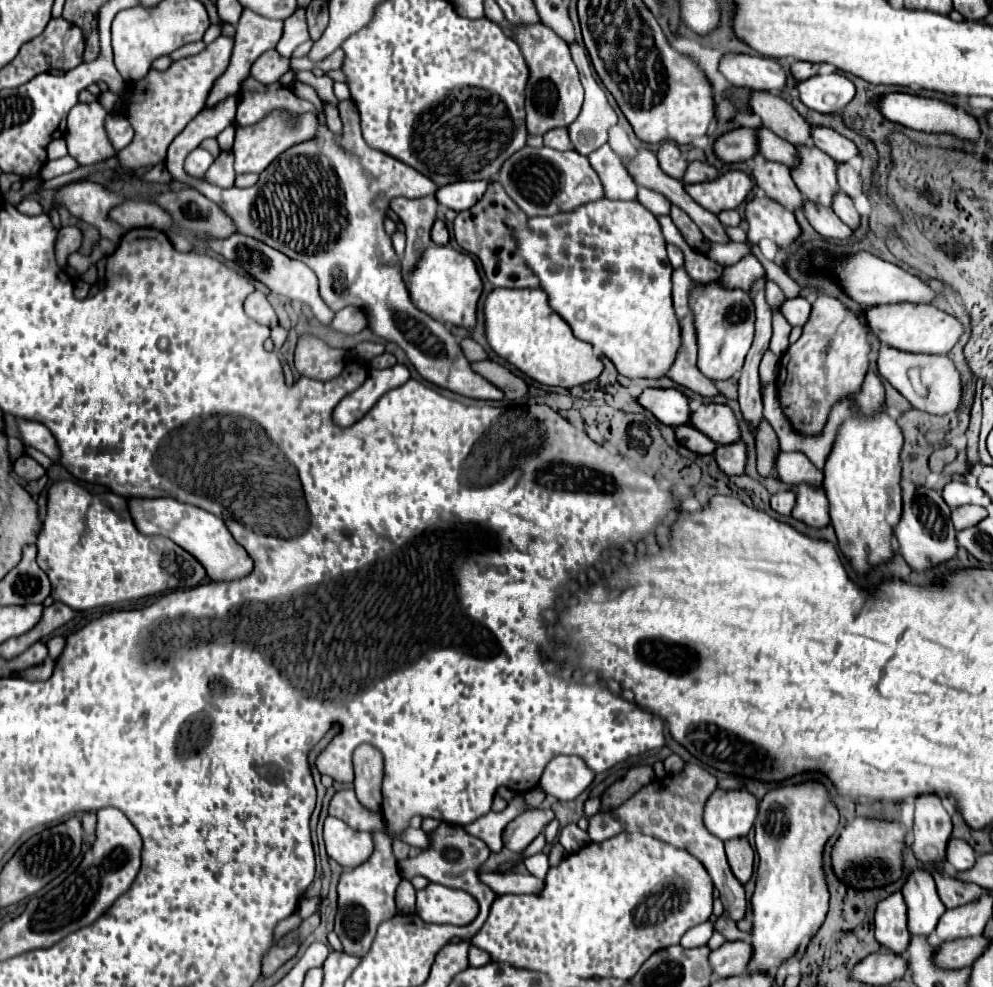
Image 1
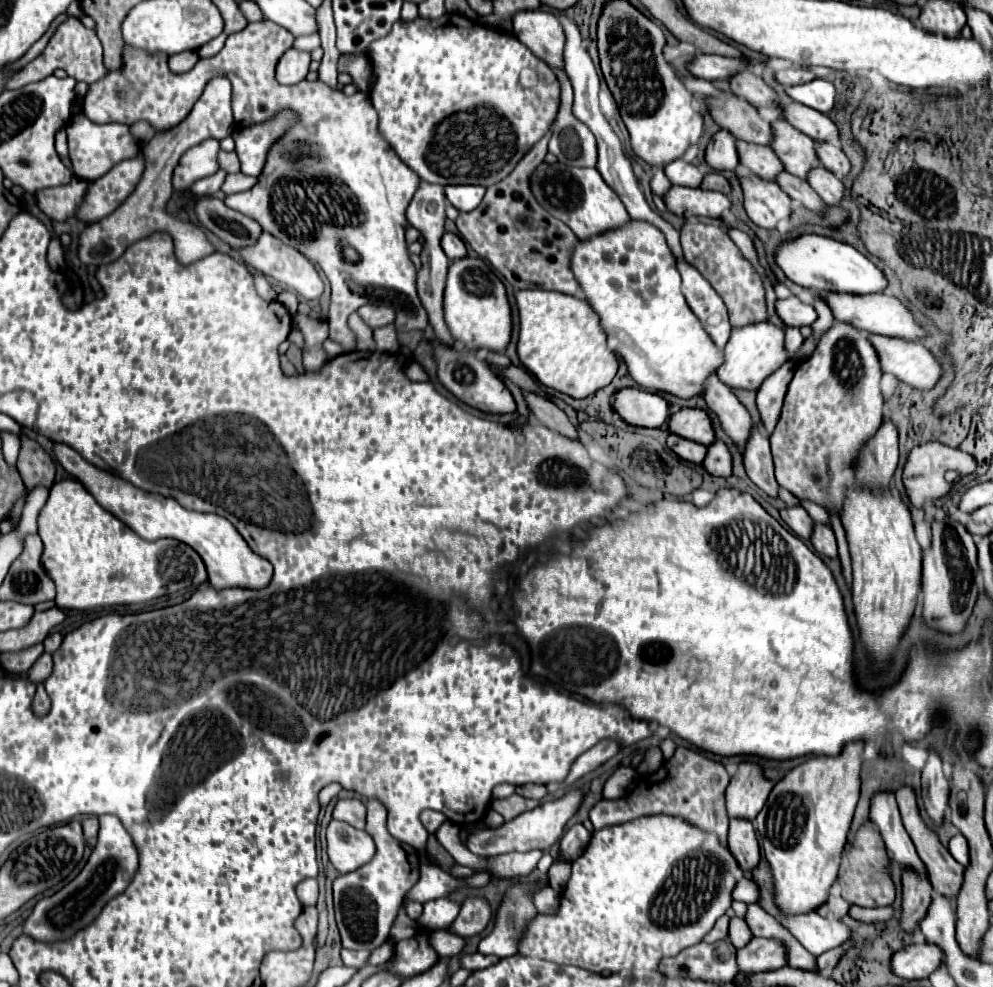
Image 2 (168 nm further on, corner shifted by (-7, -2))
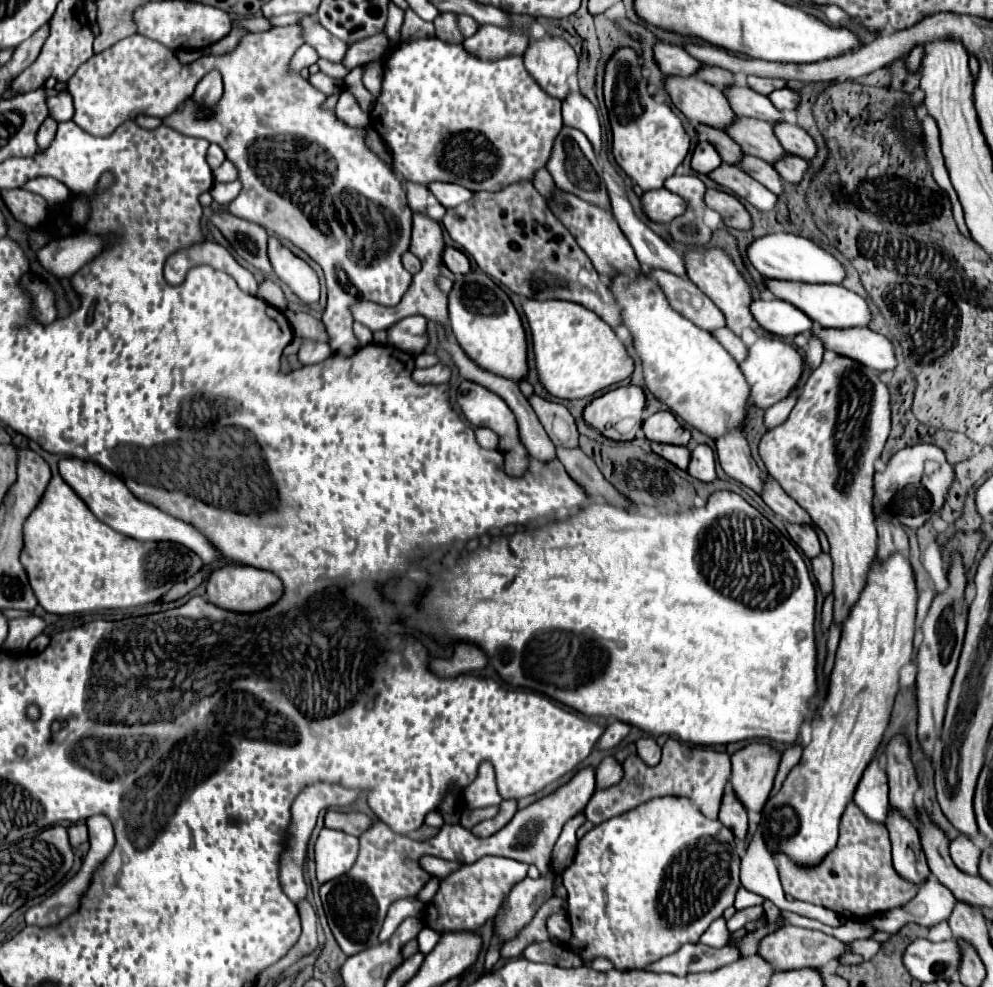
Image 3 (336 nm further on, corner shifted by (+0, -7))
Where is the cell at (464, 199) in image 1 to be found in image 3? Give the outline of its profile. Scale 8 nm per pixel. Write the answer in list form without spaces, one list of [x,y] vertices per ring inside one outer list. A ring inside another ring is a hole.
[[[435,181],[435,183],[429,183],[427,185],[429,191],[437,197],[437,201],[443,205],[443,207],[457,207],[459,203],[463,201],[469,201],[471,199],[471,191],[461,187],[461,185],[453,185],[453,183],[441,183],[441,181]]]

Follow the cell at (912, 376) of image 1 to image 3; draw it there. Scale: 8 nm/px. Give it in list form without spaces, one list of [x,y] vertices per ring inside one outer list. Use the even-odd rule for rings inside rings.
[[[847,327],[847,329],[811,329],[815,337],[823,343],[825,351],[857,359],[867,369],[889,371],[895,367],[893,345],[881,333],[871,331],[869,327]]]

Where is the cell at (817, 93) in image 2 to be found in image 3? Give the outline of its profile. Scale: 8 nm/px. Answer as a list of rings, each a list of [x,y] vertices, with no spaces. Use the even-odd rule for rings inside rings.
[[[787,87],[773,91],[769,95],[769,99],[779,111],[795,111],[795,107],[797,107],[797,93],[789,91]]]

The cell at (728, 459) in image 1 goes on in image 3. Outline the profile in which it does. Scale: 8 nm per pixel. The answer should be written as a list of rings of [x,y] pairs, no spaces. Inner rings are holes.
[[[695,445],[691,451],[691,463],[687,467],[689,475],[699,481],[715,481],[715,453],[709,445]]]

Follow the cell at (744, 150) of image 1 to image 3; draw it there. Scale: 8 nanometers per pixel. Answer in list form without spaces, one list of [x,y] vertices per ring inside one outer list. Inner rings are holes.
[[[699,141],[695,151],[693,151],[693,157],[691,157],[693,171],[697,171],[697,173],[711,173],[719,165],[721,165],[721,157],[715,151],[715,147],[711,143],[707,143],[707,141]]]

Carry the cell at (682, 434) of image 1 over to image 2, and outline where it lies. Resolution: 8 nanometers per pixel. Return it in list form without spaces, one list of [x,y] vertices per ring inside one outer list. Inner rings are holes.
[[[670,432],[668,436],[668,446],[684,460],[688,462],[694,462],[694,464],[700,464],[706,454],[708,454],[708,446],[702,446],[698,442],[692,442],[692,440],[686,440],[686,438],[680,438],[678,434]]]

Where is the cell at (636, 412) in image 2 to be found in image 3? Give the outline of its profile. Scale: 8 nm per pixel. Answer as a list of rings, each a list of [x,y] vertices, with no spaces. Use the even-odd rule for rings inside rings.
[[[637,385],[617,387],[595,397],[583,411],[587,425],[613,441],[631,441],[641,429],[645,391]]]

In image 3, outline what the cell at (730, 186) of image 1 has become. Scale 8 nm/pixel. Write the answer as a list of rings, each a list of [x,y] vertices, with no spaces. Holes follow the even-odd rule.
[[[667,189],[645,191],[641,197],[641,205],[643,205],[643,213],[653,223],[669,223],[685,211],[685,201]]]

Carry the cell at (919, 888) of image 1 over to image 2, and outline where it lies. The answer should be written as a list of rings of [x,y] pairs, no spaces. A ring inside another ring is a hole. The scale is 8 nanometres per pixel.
[[[890,792],[876,794],[872,798],[870,818],[880,828],[880,834],[884,838],[886,850],[892,854],[892,858],[898,864],[902,864],[904,868],[910,868],[910,870],[926,876],[928,870],[926,870],[924,862],[920,860],[920,856],[918,856],[908,832],[902,826],[894,794],[890,794]]]

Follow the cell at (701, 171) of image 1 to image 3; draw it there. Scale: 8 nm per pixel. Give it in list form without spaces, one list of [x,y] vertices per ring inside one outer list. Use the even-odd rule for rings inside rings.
[[[709,189],[705,193],[705,205],[709,209],[717,211],[729,229],[749,231],[753,227],[751,215],[747,213],[745,205],[735,195],[729,195],[729,193],[717,191],[717,189]]]

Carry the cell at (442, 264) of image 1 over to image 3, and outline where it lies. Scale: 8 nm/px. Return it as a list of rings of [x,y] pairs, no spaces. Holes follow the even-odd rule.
[[[473,271],[457,277],[449,293],[449,325],[465,355],[481,369],[513,381],[527,379],[527,335],[521,317],[507,293],[491,277]]]

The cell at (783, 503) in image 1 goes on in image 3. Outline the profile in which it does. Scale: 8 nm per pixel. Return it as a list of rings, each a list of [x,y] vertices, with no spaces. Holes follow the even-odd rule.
[[[787,523],[787,531],[789,531],[789,537],[793,539],[793,543],[805,553],[807,559],[815,559],[821,553],[817,533],[811,527],[797,527],[793,523]]]

